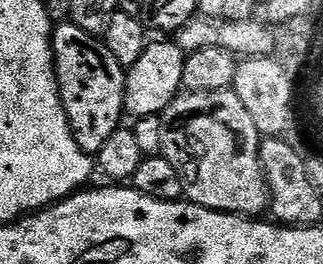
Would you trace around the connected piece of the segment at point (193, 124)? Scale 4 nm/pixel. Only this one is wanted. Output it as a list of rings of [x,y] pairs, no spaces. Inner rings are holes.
[[[232,88],[224,91],[179,93],[161,117],[161,155],[172,162],[172,166],[176,166],[176,174],[180,174],[182,190],[189,203],[199,204],[213,212],[231,212],[233,216],[247,218],[261,217],[267,211],[270,190],[266,186],[266,175],[262,172],[258,153],[263,137],[258,134],[251,115]]]

